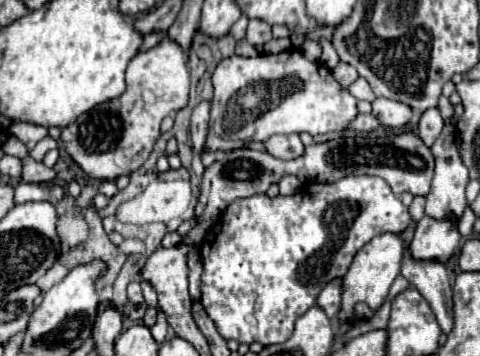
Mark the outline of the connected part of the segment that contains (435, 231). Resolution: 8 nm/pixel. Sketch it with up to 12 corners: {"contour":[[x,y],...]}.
{"contour":[[422,217],[408,243],[414,261],[446,263],[458,251],[458,217]]}

